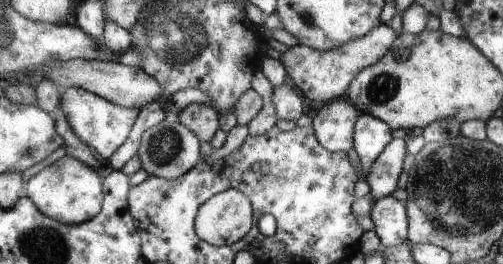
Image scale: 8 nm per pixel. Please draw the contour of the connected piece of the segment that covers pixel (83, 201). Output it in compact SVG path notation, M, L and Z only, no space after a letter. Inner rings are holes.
M66 155L32 176L24 185L27 196L33 200L44 215L60 223L78 225L102 211L103 185L100 175L87 164Z

